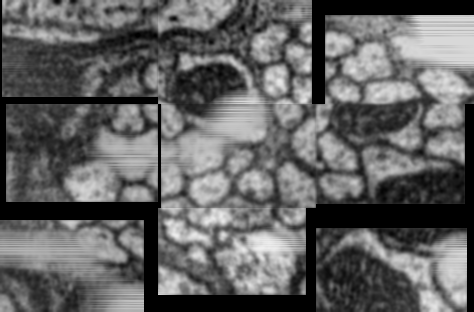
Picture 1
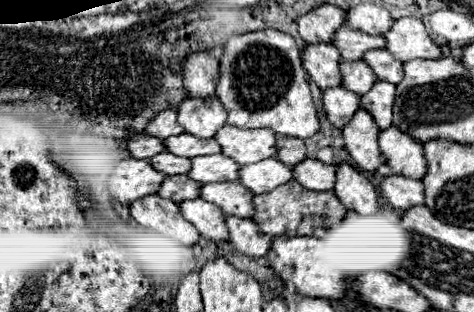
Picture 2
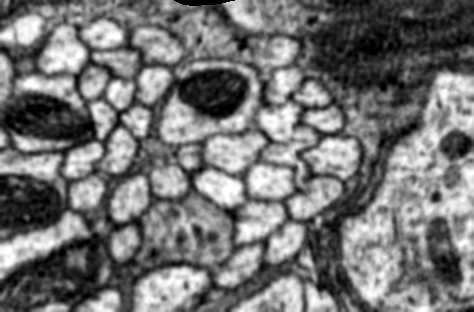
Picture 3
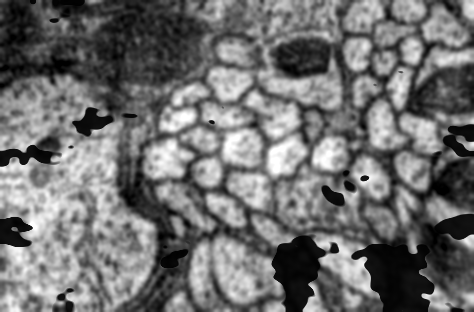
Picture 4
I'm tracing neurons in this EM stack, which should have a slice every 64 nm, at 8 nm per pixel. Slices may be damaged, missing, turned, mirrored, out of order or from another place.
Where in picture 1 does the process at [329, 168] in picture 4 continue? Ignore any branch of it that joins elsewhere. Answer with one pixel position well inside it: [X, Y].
[258, 186]

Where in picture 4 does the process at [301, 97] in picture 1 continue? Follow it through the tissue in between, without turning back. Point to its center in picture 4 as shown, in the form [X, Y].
[382, 64]

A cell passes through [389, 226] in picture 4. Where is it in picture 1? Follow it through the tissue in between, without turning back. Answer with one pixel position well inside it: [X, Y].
[291, 212]

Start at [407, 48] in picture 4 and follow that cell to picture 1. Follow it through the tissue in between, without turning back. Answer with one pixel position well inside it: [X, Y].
[339, 88]

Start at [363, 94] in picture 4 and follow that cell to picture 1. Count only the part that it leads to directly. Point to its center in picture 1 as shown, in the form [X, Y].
[288, 111]

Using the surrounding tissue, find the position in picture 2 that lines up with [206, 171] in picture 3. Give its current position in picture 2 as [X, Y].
[282, 162]

